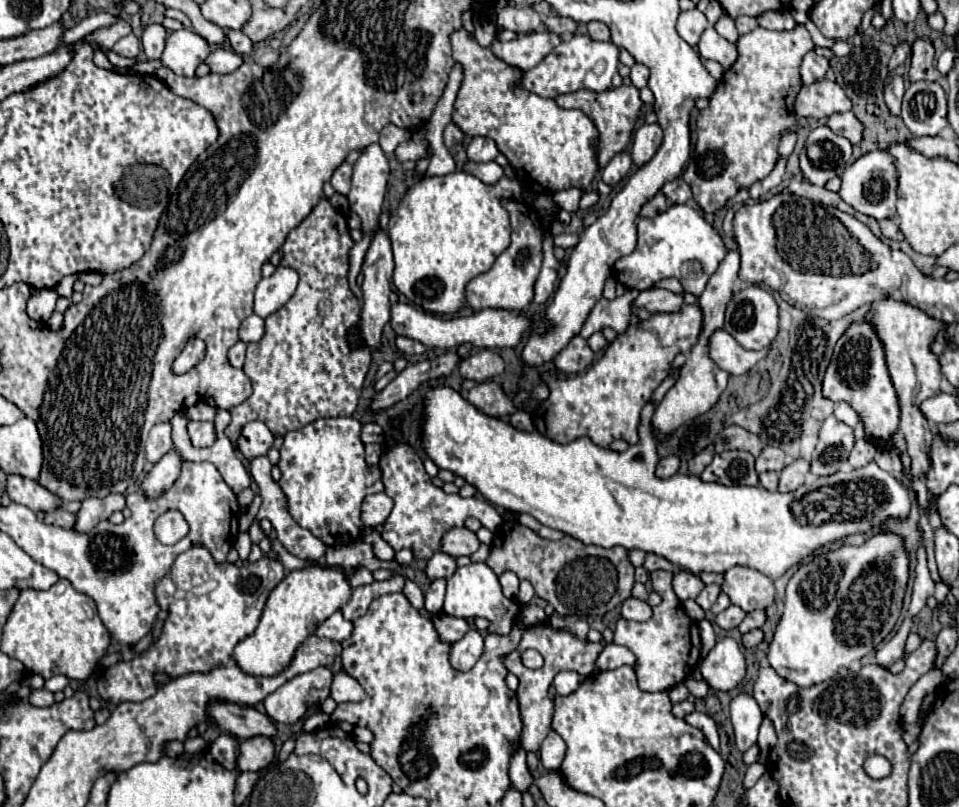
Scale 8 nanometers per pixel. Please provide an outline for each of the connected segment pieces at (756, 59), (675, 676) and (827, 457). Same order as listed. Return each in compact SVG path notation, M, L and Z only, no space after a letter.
M804 25L792 31L768 31L756 27L736 41L738 61L724 71L710 107L698 115L698 141L682 179L690 185L696 203L704 213L716 213L742 187L768 177L778 161L778 141L786 129L796 129L794 99L802 89L800 63L814 49Z
M662 569L650 573L652 589L662 597L660 605L654 607L654 615L650 621L638 623L620 617L614 629L614 643L628 647L636 655L634 671L638 677L638 687L650 693L668 691L674 685L686 681L700 659L700 629L696 621L686 615L682 601L676 597L672 589L672 577L674 573Z
M830 415L820 429L820 439L812 453L810 471L818 477L836 473L840 469L840 465L848 459L852 447L854 447L852 427L844 425L834 415Z

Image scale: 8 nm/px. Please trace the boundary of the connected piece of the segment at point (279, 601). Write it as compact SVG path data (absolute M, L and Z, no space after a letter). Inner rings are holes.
M308 565L302 571L290 571L270 593L262 611L260 623L250 637L244 637L234 647L234 661L246 675L272 677L286 669L308 635L316 631L334 611L342 609L350 599L352 589L348 579L338 569L326 569L320 565Z

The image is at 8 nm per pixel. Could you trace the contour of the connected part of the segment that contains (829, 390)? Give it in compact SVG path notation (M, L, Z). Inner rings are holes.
M870 321L852 323L844 335L838 339L830 365L822 381L822 395L830 401L846 401L858 413L858 419L864 423L864 433L870 441L878 441L884 449L892 449L892 435L898 431L900 405L890 373L886 367L884 347L878 339Z

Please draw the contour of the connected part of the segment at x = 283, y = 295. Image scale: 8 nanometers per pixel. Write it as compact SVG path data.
M276 267L274 275L262 279L256 285L254 313L260 315L262 319L276 313L294 295L296 285L298 285L298 273L296 271L290 271L288 267Z

